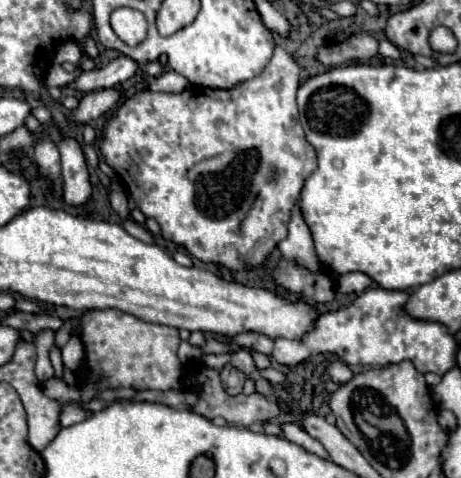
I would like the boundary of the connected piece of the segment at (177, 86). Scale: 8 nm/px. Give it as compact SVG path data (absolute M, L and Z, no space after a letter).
M168 70L160 76L156 76L152 82L148 82L148 90L152 92L166 92L166 94L174 94L174 92L184 92L188 88L188 80L180 74L176 74L174 70Z

